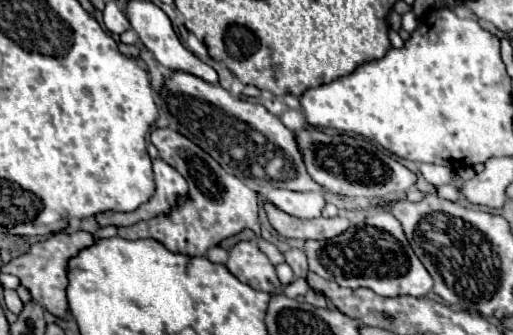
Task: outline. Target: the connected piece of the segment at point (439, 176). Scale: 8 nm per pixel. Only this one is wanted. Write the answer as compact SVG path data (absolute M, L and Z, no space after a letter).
M422 163L420 165L420 171L426 177L426 181L432 183L434 187L440 187L444 183L450 183L448 167L444 167L444 165L428 165L428 163Z

